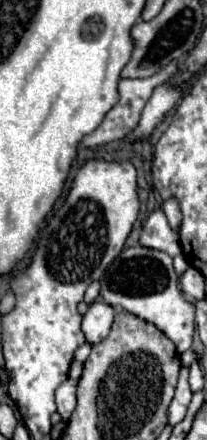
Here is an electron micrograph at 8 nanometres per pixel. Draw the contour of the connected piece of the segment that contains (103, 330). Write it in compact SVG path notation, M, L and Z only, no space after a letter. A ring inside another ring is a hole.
M93 302L87 310L87 314L83 316L83 332L89 344L101 342L111 328L115 316L115 308L105 304L105 302Z

